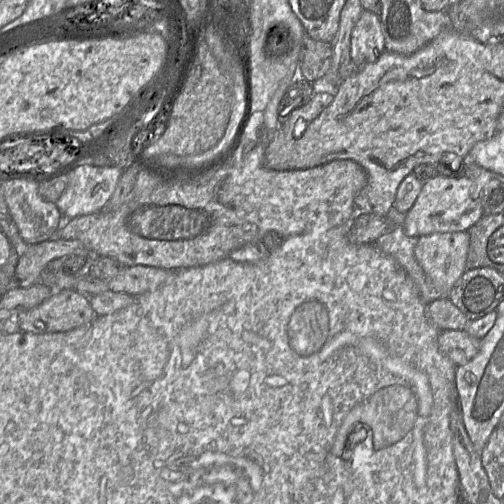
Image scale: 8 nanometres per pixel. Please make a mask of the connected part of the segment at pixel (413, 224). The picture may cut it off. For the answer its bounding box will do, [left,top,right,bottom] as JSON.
[405,175,483,238]

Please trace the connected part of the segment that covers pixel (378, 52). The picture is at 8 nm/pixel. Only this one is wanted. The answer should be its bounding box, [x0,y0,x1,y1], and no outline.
[351,10,386,67]

